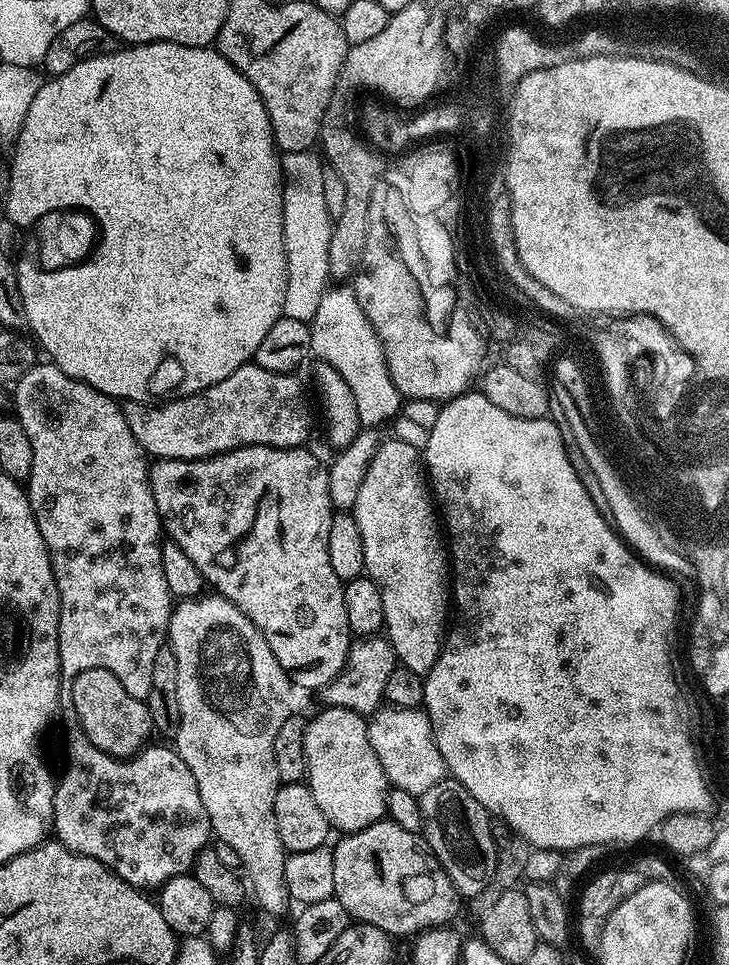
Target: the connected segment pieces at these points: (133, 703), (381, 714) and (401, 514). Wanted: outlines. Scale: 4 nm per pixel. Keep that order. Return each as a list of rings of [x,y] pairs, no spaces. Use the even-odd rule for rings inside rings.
[[[101,668],[82,670],[78,678],[70,681],[70,688],[72,688],[72,708],[76,711],[75,723],[100,750],[111,756],[131,758],[149,743],[148,735],[153,735],[154,729],[147,703],[134,698],[134,694],[130,694],[130,690],[126,690],[126,686],[122,686],[122,682],[118,682],[118,678],[110,674],[110,670]]]
[[[381,707],[371,714],[368,733],[374,754],[378,754],[378,762],[382,762],[382,770],[391,787],[401,788],[419,798],[423,792],[430,790],[430,786],[445,779],[444,759],[436,745],[436,735],[432,732],[427,712],[412,708]]]
[[[397,438],[385,439],[368,464],[366,478],[362,478],[362,490],[358,490],[356,505],[350,511],[362,534],[364,571],[372,577],[382,594],[386,638],[396,652],[397,661],[414,674],[425,677],[434,662],[438,662],[450,624],[450,552],[430,495],[421,449]]]

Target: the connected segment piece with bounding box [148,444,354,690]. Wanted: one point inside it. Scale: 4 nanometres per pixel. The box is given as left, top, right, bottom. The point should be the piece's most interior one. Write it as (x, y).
(256, 521)

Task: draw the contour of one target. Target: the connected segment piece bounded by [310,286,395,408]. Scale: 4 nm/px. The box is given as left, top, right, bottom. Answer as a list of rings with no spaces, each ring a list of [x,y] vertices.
[[[332,286],[324,293],[318,310],[310,322],[312,330],[311,355],[317,361],[329,364],[338,372],[350,388],[350,394],[358,394],[354,406],[362,408],[362,392],[374,390],[394,390],[390,388],[390,370],[384,361],[384,348],[380,345],[374,326],[366,318],[351,287]]]

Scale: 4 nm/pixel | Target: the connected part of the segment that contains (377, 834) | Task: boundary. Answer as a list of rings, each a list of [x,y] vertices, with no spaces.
[[[390,819],[380,820],[377,824],[366,826],[357,832],[350,832],[339,837],[336,848],[331,849],[334,858],[333,897],[346,906],[353,921],[387,932],[393,938],[399,936],[415,937],[429,928],[438,928],[452,922],[459,910],[456,887],[444,873],[436,857],[432,855],[427,844],[417,833],[402,830]]]

